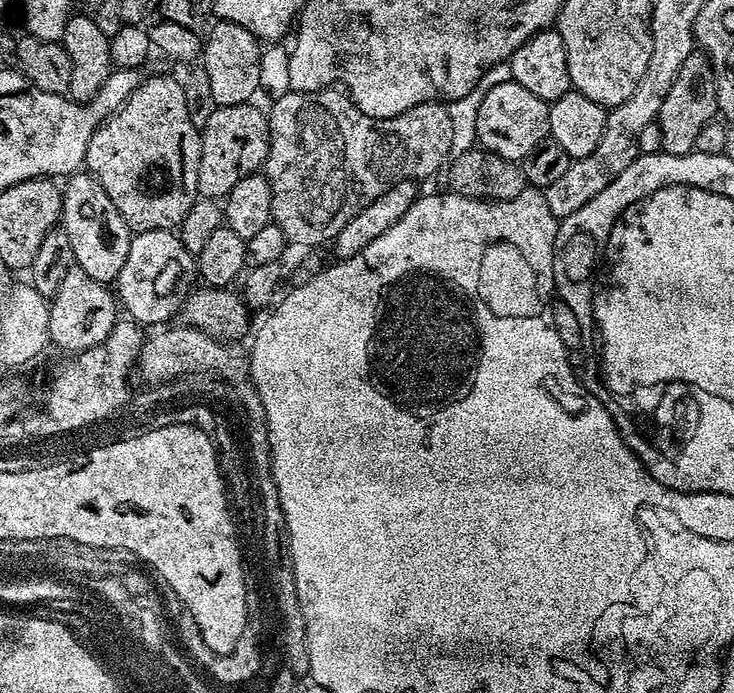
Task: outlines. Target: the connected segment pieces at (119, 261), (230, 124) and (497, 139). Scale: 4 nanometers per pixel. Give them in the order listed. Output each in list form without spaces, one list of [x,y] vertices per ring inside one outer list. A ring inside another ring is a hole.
[[[87,170],[67,177],[62,195],[64,201],[60,218],[62,227],[70,238],[70,246],[74,246],[75,267],[86,270],[86,274],[90,274],[90,278],[98,282],[111,285],[118,274],[122,274],[122,266],[126,262],[126,254],[134,235],[132,229],[128,227],[122,214],[118,214],[118,206],[110,202],[106,190],[102,190],[102,186]]]
[[[249,102],[238,106],[217,106],[214,114],[210,114],[206,126],[200,134],[200,161],[198,162],[197,193],[205,200],[223,201],[224,197],[238,186],[242,178],[259,173],[268,157],[268,118],[265,109],[255,108],[255,103]]]
[[[513,79],[494,86],[494,90],[482,98],[482,106],[478,106],[476,139],[479,147],[507,160],[523,160],[530,150],[534,150],[534,146],[538,146],[538,142],[549,139],[549,107],[549,101],[538,98],[538,94],[530,94],[526,86]]]

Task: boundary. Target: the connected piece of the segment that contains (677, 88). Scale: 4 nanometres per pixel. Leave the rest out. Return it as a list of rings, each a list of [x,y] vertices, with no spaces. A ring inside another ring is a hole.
[[[694,50],[690,58],[682,62],[682,70],[678,70],[678,78],[674,78],[674,86],[670,86],[666,102],[662,102],[658,123],[662,130],[663,155],[689,156],[696,147],[702,126],[713,123],[717,112],[716,75],[712,69],[712,61],[703,51]]]

